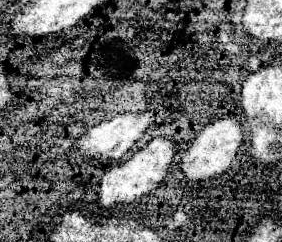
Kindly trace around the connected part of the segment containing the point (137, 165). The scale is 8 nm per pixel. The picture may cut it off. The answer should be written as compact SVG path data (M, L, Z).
M153 139L151 143L147 143L147 147L143 147L129 161L121 163L119 167L111 167L103 175L101 185L99 185L99 205L113 207L117 203L133 203L135 199L139 199L139 197L147 195L149 191L153 191L155 187L159 187L159 183L171 171L175 153L177 153L177 145L171 139Z

